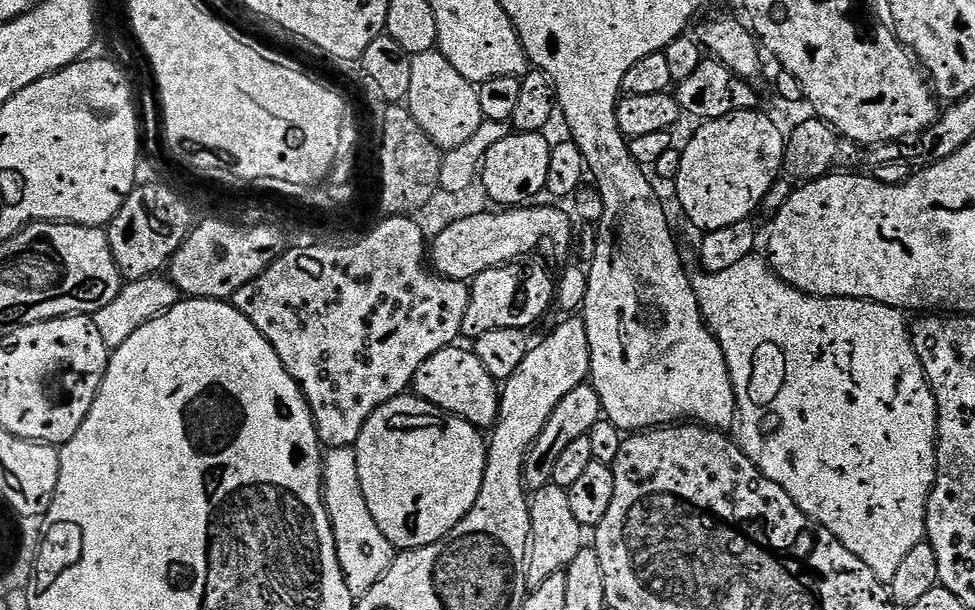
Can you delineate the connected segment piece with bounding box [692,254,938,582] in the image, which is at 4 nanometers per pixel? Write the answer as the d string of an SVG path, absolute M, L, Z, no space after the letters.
M753 254L742 258L730 270L721 272L704 272L692 276L692 289L698 298L700 314L705 324L712 331L712 337L722 346L722 354L726 358L728 373L734 386L736 395L736 410L738 413L738 443L741 450L754 462L754 466L770 482L778 482L790 498L814 522L818 522L846 550L850 550L879 580L890 582L900 563L906 559L906 554L914 550L914 546L925 543L926 510L928 496L936 481L936 435L938 434L938 410L936 399L928 379L924 373L922 362L912 345L912 333L909 321L904 321L905 313L899 308L891 308L878 302L869 300L855 300L854 298L834 298L833 296L808 296L791 288L772 271L771 264L763 255Z

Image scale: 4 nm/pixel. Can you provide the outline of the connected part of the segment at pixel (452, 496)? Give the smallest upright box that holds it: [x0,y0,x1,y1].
[355,394,488,550]

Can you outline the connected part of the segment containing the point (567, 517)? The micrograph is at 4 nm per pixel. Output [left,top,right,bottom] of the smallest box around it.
[528,483,585,589]

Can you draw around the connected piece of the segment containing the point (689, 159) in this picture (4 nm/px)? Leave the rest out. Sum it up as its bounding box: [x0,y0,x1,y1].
[674,110,786,233]

